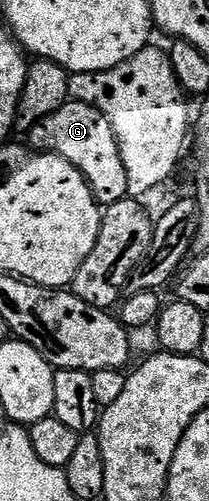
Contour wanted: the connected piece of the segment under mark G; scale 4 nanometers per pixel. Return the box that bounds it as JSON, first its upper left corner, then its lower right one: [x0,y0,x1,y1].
[27,99,129,206]

